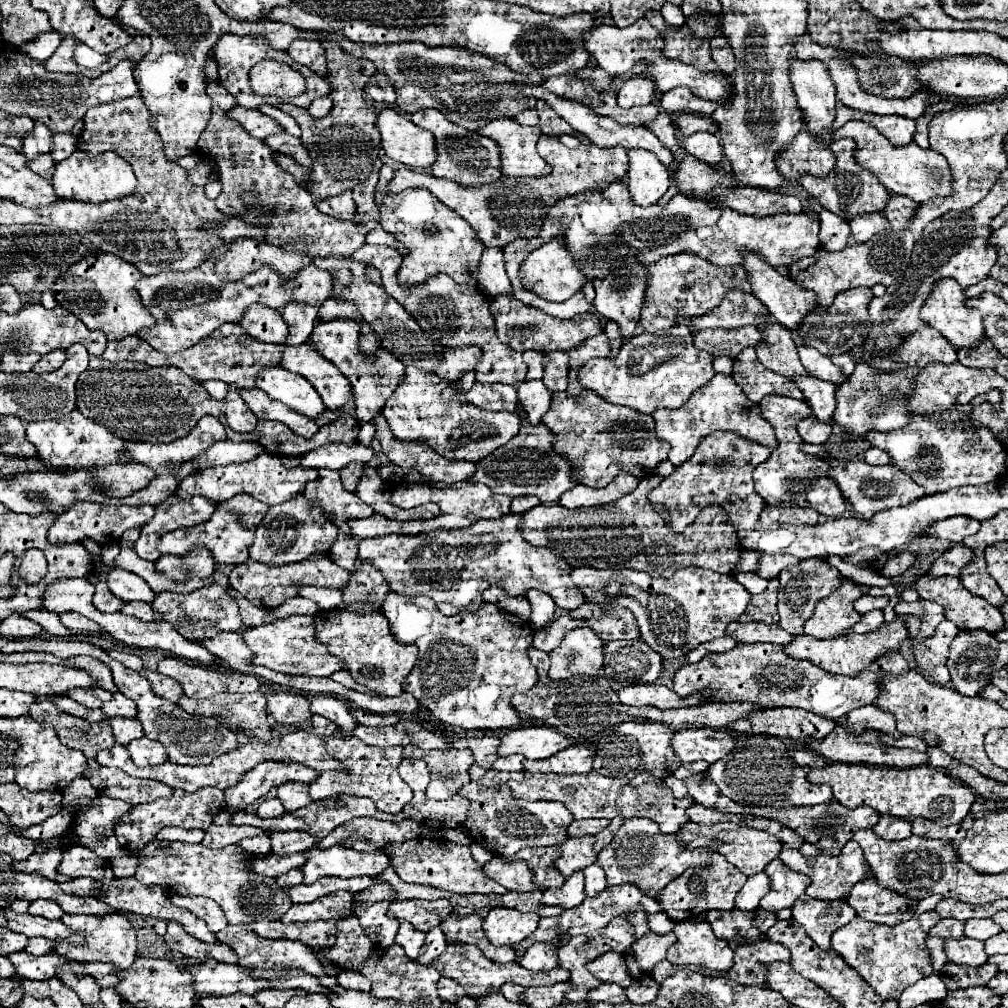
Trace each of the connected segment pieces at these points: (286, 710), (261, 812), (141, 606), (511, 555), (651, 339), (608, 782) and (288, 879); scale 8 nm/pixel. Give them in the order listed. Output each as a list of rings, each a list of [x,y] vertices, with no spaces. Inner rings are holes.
[[[267,693],[267,715],[281,723],[281,725],[293,725],[303,723],[311,717],[309,713],[309,701],[301,693]]]
[[[267,797],[263,799],[259,805],[257,805],[257,815],[259,817],[279,817],[283,815],[283,803],[277,799],[277,797]]]
[[[127,603],[121,613],[125,615],[131,615],[131,617],[137,617],[137,619],[143,619],[143,621],[159,621],[163,617],[163,613],[155,613],[153,607],[149,603]]]
[[[509,513],[499,519],[479,519],[467,529],[437,529],[437,531],[427,531],[419,535],[391,533],[385,537],[363,539],[359,543],[359,561],[365,561],[365,559],[371,561],[383,573],[391,591],[397,591],[403,595],[431,597],[443,615],[453,615],[463,609],[475,611],[481,603],[481,593],[493,583],[499,583],[503,589],[511,591],[511,595],[525,595],[529,589],[539,589],[551,595],[555,605],[565,611],[571,611],[583,605],[585,603],[583,595],[579,595],[579,591],[571,585],[569,565],[563,559],[555,557],[549,549],[533,547],[531,543],[527,543],[519,533],[519,521],[521,521],[519,515]]]
[[[673,325],[669,333],[641,333],[627,339],[617,357],[589,359],[579,369],[579,379],[585,389],[599,393],[603,399],[631,407],[639,413],[653,413],[655,409],[679,409],[691,393],[715,377],[713,355],[693,345],[693,335],[685,325]],[[661,341],[661,349],[659,349]]]
[[[525,771],[525,779],[521,783],[509,781],[511,791],[519,799],[527,801],[561,801],[571,811],[575,819],[589,819],[589,817],[605,817],[613,819],[617,815],[629,819],[629,817],[647,817],[653,819],[661,833],[677,833],[687,821],[687,809],[693,805],[691,797],[675,799],[673,793],[663,785],[661,779],[653,777],[651,773],[637,775],[633,779],[611,779],[603,777],[597,771],[585,773],[585,775],[533,775]]]
[[[291,869],[285,875],[279,875],[277,877],[277,883],[281,887],[287,887],[287,889],[293,887],[293,885],[301,885],[303,883],[303,871],[301,869]]]

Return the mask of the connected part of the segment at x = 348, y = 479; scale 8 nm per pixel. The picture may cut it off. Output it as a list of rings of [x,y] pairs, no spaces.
[[[347,465],[347,469],[343,469],[343,487],[347,491],[355,491],[357,481],[361,477],[361,467],[363,465]]]

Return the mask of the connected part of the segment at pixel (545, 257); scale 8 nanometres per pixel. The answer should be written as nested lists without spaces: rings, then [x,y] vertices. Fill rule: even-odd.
[[[563,235],[553,237],[549,243],[529,253],[521,266],[520,276],[522,283],[547,301],[565,301],[573,297],[579,291],[579,287],[583,287],[587,281],[587,275],[581,271],[577,259],[571,257]]]

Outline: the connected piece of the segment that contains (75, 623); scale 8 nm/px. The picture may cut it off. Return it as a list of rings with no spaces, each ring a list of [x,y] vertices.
[[[63,613],[63,615],[59,615],[59,617],[61,617],[61,623],[63,623],[67,629],[75,631],[75,633],[95,633],[103,631],[97,623],[86,617],[81,617],[81,615],[77,615],[77,613]]]

